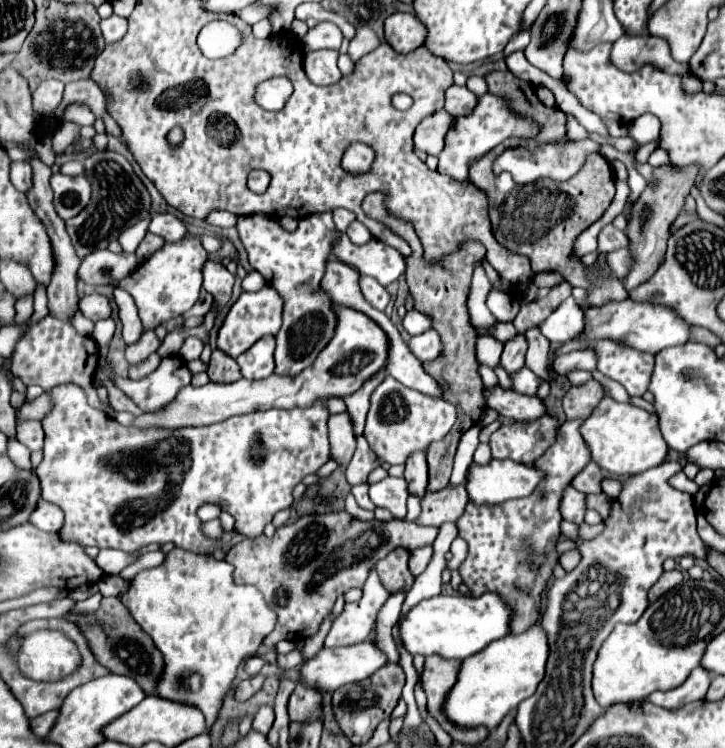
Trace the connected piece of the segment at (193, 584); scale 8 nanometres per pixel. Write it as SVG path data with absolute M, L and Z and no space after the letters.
M185 549L169 551L161 565L135 575L129 589L121 595L121 603L165 657L165 681L161 683L159 695L197 705L205 713L209 729L213 717L217 717L217 709L221 709L221 697L225 697L235 679L239 663L255 655L259 643L275 625L275 613L265 605L261 593L253 585L237 585L233 581L233 565L213 559L213 555L197 555Z

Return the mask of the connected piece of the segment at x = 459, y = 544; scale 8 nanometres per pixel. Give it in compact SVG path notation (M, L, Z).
M456 537L451 544L450 551L453 557L447 562L446 568L456 570L467 557L468 545L462 538Z

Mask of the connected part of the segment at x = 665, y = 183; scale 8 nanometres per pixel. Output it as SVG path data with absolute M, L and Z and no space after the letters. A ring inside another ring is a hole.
M693 165L693 169L689 167L677 167L677 169L655 169L655 177L659 179L657 187L647 187L641 197L635 201L633 209L631 209L631 219L627 225L627 235L631 239L631 251L635 255L635 267L631 269L627 281L625 281L625 289L633 289L639 283L647 281L659 267L661 257L665 255L665 245L669 239L669 227L675 221L675 217L681 213L683 209L683 201L689 195L689 189L693 187L693 179L699 173L699 169Z

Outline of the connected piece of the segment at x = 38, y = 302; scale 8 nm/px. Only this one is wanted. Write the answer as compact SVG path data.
M37 284L35 289L35 313L33 313L33 317L31 317L31 323L29 323L29 325L37 323L37 321L39 321L39 319L43 319L45 315L49 315L49 311L47 311L46 286Z

